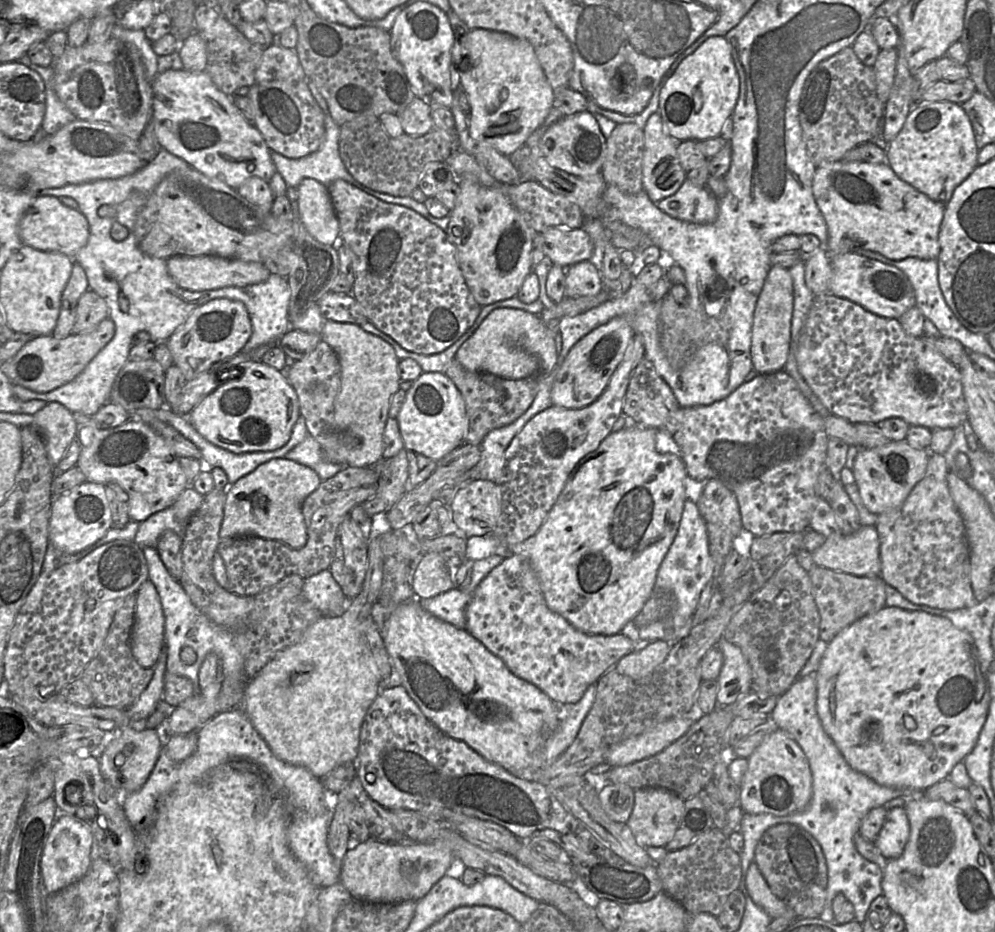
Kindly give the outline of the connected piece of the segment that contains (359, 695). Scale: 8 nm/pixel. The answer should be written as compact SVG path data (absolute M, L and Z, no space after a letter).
M374 535L368 542L368 564L362 590L357 597L348 601L347 610L341 616L322 617L314 622L305 630L297 643L278 652L254 677L246 682L240 707L248 716L257 732L266 741L274 755L287 763L306 768L314 776L319 778L324 777L331 770L346 762L355 761L359 747L359 736L362 723L369 706L380 692L379 682L381 680L381 676L366 641L365 628L367 625L367 618L371 617L373 603L379 599L379 589L382 587L383 582L383 567L383 552L379 544L378 536Z

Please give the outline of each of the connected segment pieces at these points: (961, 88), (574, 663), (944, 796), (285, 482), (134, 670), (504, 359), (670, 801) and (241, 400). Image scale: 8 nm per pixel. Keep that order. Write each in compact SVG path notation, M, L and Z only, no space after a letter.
M971 78L958 82L939 80L930 85L921 95L919 102L948 101L963 104L977 91Z
M521 553L505 557L479 583L466 607L465 616L466 631L498 656L514 675L535 685L558 704L575 704L580 701L589 686L614 668L623 656L638 647L637 640L623 633L595 635L581 632L553 612L546 604L530 558Z
M945 779L923 791L928 800L942 800L970 817L976 811L967 789L960 788L950 779Z
M287 458L261 464L226 489L219 538L256 536L277 540L295 549L302 548L307 541L302 504L320 482L313 469Z
M135 594L121 598L102 648L85 666L80 678L94 697L94 704L127 709L145 689L153 675L153 668L144 668L135 660L130 648L130 634L134 622Z
M515 308L493 310L472 336L458 349L455 359L468 371L487 372L507 379L523 379L549 374L557 363L555 333L538 315Z
M654 787L635 790L633 811L627 822L637 842L644 847L665 847L681 824L685 800L672 791Z
M250 361L217 372L220 385L187 416L206 440L234 454L268 452L284 446L300 416L297 394L285 372Z

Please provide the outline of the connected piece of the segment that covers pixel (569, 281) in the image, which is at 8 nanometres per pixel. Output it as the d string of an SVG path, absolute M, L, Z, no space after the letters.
M589 260L569 266L565 276L565 297L596 295L603 289L603 276Z

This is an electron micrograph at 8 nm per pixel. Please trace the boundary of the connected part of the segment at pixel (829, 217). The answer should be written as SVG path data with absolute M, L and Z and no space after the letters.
M839 160L816 167L813 178L813 194L826 221L828 240L824 246L830 257L870 250L891 260L916 257L937 260L940 253L939 231L944 217L945 205L931 200L902 181L887 164L870 164L864 161Z

